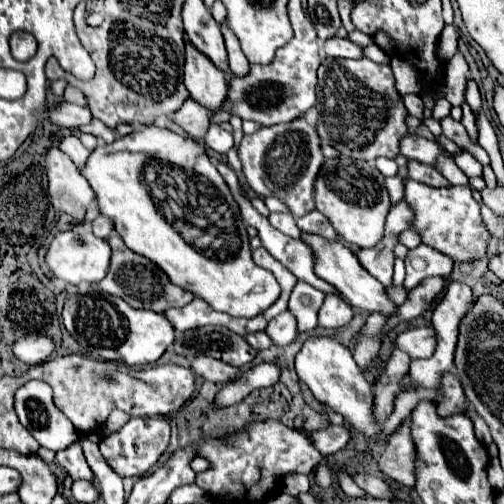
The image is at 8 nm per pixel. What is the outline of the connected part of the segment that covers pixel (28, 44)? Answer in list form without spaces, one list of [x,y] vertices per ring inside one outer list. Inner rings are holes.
[[[16,31],[10,37],[10,51],[16,61],[28,61],[36,53],[36,39],[26,31]]]

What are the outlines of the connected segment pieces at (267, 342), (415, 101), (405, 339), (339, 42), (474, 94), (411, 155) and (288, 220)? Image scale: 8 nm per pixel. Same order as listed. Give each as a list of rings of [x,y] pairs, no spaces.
[[[262,331],[262,333],[252,333],[252,335],[248,335],[246,341],[250,341],[250,345],[252,345],[254,349],[268,349],[268,347],[272,347],[272,339],[270,339],[264,331]]]
[[[416,93],[404,95],[404,105],[406,105],[406,109],[408,109],[410,115],[414,115],[414,117],[422,117],[424,103],[422,103],[422,97],[420,97],[420,95],[416,95]]]
[[[434,327],[408,329],[398,335],[396,345],[410,355],[410,359],[426,359],[436,349],[436,331]]]
[[[330,37],[324,45],[324,51],[330,57],[346,57],[346,59],[364,57],[364,49],[360,45],[356,45],[354,41],[350,41],[348,37]]]
[[[468,79],[468,85],[466,85],[466,101],[468,105],[472,107],[474,115],[480,111],[480,91],[478,91],[478,85],[474,79]]]
[[[412,133],[412,135],[404,137],[404,141],[400,143],[400,151],[408,159],[422,161],[424,165],[436,165],[438,157],[442,153],[442,147],[436,141],[428,141],[428,139]]]
[[[270,213],[268,221],[270,221],[272,227],[286,233],[288,237],[300,237],[300,233],[302,233],[296,225],[296,219],[290,213]]]

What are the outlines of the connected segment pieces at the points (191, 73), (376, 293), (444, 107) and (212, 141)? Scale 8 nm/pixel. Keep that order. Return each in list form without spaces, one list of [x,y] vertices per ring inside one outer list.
[[[184,41],[186,65],[184,65],[184,85],[198,103],[208,109],[216,109],[226,97],[226,77],[224,73],[190,41]]]
[[[302,233],[302,241],[312,249],[312,257],[314,257],[314,273],[328,281],[352,307],[358,307],[362,311],[368,313],[384,313],[386,317],[392,315],[396,311],[396,307],[388,301],[386,297],[386,289],[384,285],[380,285],[380,281],[376,281],[358,261],[358,257],[354,255],[354,251],[350,247],[346,247],[342,241],[338,239],[326,239],[322,235],[310,235],[310,233]]]
[[[440,97],[440,99],[436,99],[436,107],[432,109],[432,117],[440,121],[442,117],[446,117],[446,115],[450,115],[450,109],[452,109],[452,105],[450,105],[450,101],[448,101],[446,97]]]
[[[212,125],[206,133],[206,145],[218,153],[228,153],[234,147],[234,139],[232,139],[232,133],[220,129],[218,125]]]

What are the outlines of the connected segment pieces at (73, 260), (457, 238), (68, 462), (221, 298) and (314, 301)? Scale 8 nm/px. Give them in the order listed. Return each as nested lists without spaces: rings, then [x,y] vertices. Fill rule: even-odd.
[[[78,225],[74,229],[70,229],[70,231],[58,233],[52,239],[52,243],[50,243],[48,251],[46,251],[46,263],[48,263],[48,267],[52,269],[52,273],[58,279],[64,279],[68,283],[74,283],[74,285],[78,285],[80,281],[98,283],[108,273],[110,255],[112,255],[112,249],[110,249],[110,245],[108,245],[106,239],[94,237],[94,233],[90,229],[84,229],[80,233],[80,225]]]
[[[406,179],[406,201],[412,205],[416,219],[414,231],[422,235],[422,243],[432,245],[434,249],[448,255],[452,261],[478,261],[486,257],[486,247],[490,241],[490,231],[480,215],[480,207],[472,197],[468,187],[448,187],[448,189],[434,189],[428,185],[420,185],[418,181]]]
[[[70,445],[68,449],[56,453],[56,463],[76,481],[76,479],[84,479],[84,481],[94,481],[94,473],[90,471],[80,445]]]
[[[146,125],[144,129],[140,129],[140,131],[136,131],[136,133],[130,133],[130,135],[126,135],[126,137],[120,137],[120,139],[116,139],[110,147],[108,145],[102,145],[102,147],[96,147],[92,153],[90,153],[90,157],[88,157],[88,161],[82,165],[82,167],[78,167],[80,169],[80,173],[86,177],[86,181],[90,183],[90,187],[92,187],[92,191],[96,193],[96,203],[98,203],[98,209],[100,209],[100,213],[104,215],[104,217],[108,217],[108,219],[112,219],[112,223],[114,223],[114,229],[118,231],[118,235],[122,237],[122,241],[126,243],[126,247],[130,247],[134,253],[138,253],[138,255],[144,255],[144,257],[148,257],[150,261],[154,261],[156,265],[160,265],[160,269],[164,269],[164,273],[170,277],[170,281],[174,283],[174,285],[178,285],[178,287],[182,287],[182,289],[188,289],[188,291],[192,291],[196,297],[202,297],[212,309],[216,309],[216,311],[222,311],[222,313],[228,313],[228,315],[232,315],[232,317],[256,317],[258,313],[262,313],[264,309],[268,309],[276,299],[278,299],[278,295],[280,295],[280,285],[276,283],[276,279],[272,277],[272,273],[268,273],[266,269],[262,269],[262,267],[258,267],[254,261],[252,261],[252,255],[250,255],[250,244],[248,240],[245,240],[242,243],[242,246],[232,257],[228,257],[228,259],[224,259],[224,261],[220,261],[220,259],[214,259],[214,257],[204,257],[200,251],[196,251],[192,245],[188,245],[184,239],[182,239],[182,235],[180,233],[176,233],[176,229],[172,229],[172,225],[168,225],[166,221],[164,221],[164,207],[160,205],[160,201],[158,201],[158,169],[172,169],[174,165],[180,165],[180,169],[188,169],[188,171],[192,171],[192,173],[200,173],[200,175],[204,175],[204,177],[208,177],[216,187],[218,187],[218,191],[220,191],[220,195],[226,199],[226,203],[230,205],[232,211],[234,211],[234,215],[240,216],[239,207],[235,200],[233,199],[232,193],[230,193],[230,189],[228,189],[228,185],[226,185],[226,181],[220,177],[220,173],[218,173],[218,169],[214,167],[214,163],[210,161],[210,157],[208,157],[208,153],[206,153],[206,149],[204,149],[204,145],[202,143],[198,143],[198,141],[194,141],[194,139],[190,139],[190,137],[182,137],[182,135],[178,135],[178,133],[174,133],[174,131],[170,131],[170,129],[166,129],[166,127],[156,127],[156,125]],[[140,169],[144,169],[144,181],[146,181],[146,185],[148,185],[148,189],[144,189],[144,181],[140,181]]]
[[[298,281],[292,295],[290,295],[290,303],[288,309],[294,313],[294,317],[298,319],[298,331],[312,331],[318,321],[316,321],[316,313],[320,309],[324,301],[324,293],[318,291],[316,287]]]

